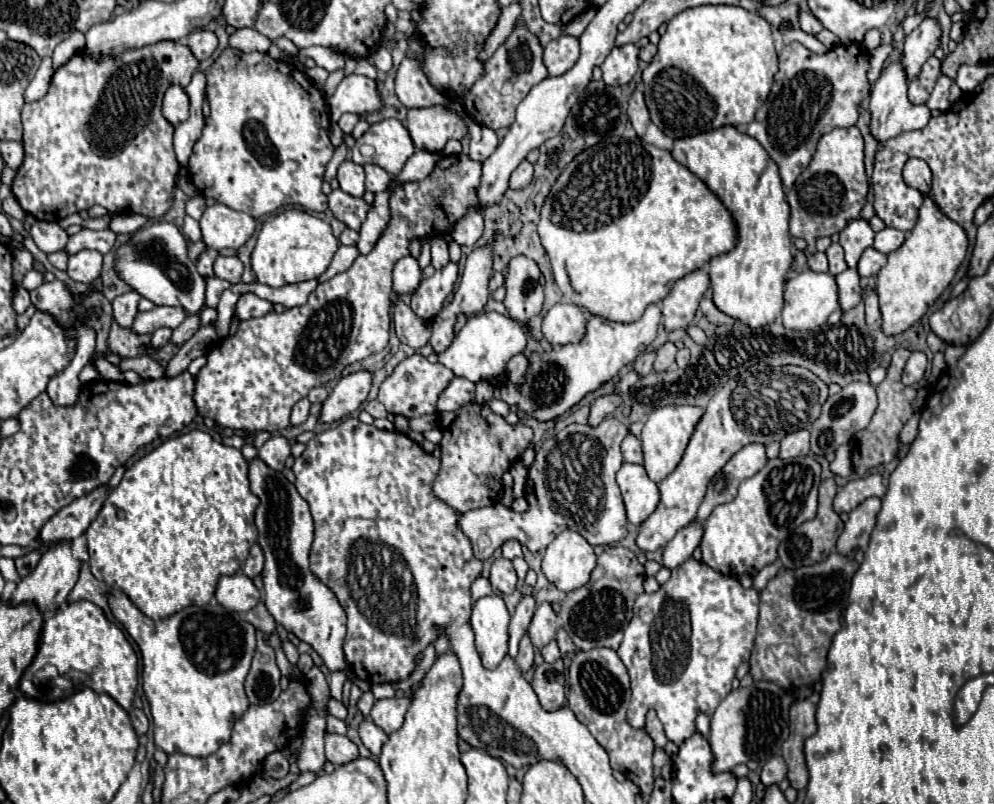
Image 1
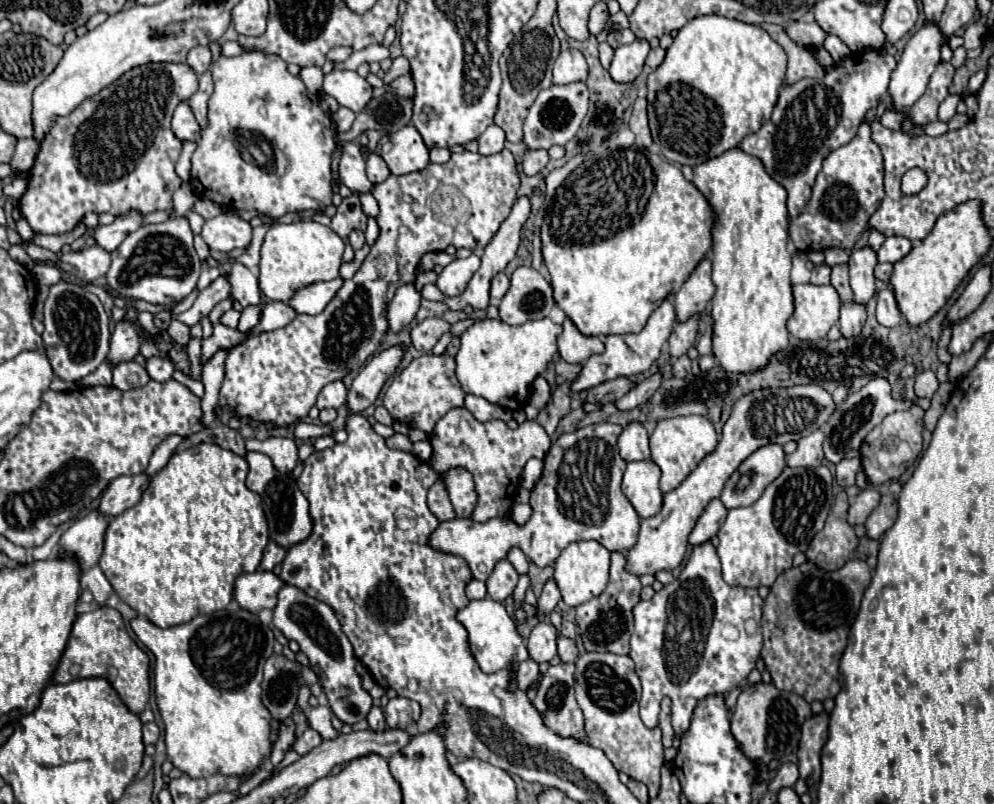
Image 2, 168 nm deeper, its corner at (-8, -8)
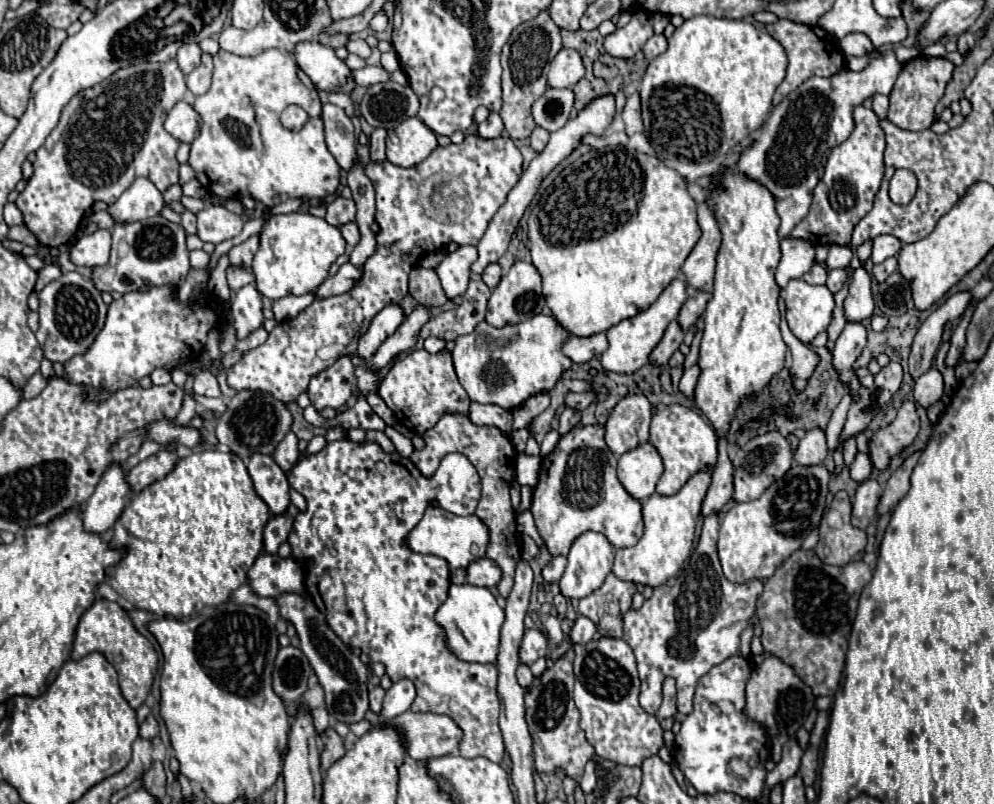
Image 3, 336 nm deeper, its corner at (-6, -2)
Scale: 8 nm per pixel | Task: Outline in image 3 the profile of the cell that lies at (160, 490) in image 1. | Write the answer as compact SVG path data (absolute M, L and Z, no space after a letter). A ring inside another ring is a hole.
M195 450L189 456L179 458L175 468L163 480L157 480L151 486L147 486L145 490L141 490L139 494L135 494L135 498L129 502L129 506L125 506L123 514L117 518L117 522L115 522L113 530L111 530L111 542L109 542L109 546L113 550L121 550L123 556L121 556L119 564L115 564L115 566L105 570L105 582L117 594L121 594L125 600L129 600L139 610L151 612L155 616L187 618L191 614L201 612L205 606L217 606L217 604L225 602L233 590L237 590L241 584L245 584L247 570L251 568L255 558L261 554L261 548L263 548L263 528L265 528L267 520L269 520L269 508L255 494L253 482L251 482L249 474L247 474L247 468L245 468L243 460L237 454L233 454L233 452L219 452L219 450Z

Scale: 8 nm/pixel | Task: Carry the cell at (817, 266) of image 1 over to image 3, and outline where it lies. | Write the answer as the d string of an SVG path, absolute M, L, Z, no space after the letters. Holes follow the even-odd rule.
M813 264L811 270L803 274L803 280L809 282L809 284L825 284L825 280L827 280L827 270L825 270L823 266L819 266L819 264Z

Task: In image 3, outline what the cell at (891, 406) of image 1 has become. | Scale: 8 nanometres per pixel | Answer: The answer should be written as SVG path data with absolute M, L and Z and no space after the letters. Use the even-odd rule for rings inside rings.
M903 402L895 420L873 432L869 458L877 470L887 470L891 460L913 444L919 434L919 416L915 402Z

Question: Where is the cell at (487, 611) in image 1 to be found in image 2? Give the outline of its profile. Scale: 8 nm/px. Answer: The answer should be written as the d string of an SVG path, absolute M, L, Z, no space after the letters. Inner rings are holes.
M491 598L471 600L465 608L461 608L457 612L457 620L465 626L471 654L475 656L475 660L483 672L499 672L499 670L507 668L507 664L527 658L525 642L519 636L515 622L511 620L511 616L507 614L507 610L503 608L501 602L495 602Z

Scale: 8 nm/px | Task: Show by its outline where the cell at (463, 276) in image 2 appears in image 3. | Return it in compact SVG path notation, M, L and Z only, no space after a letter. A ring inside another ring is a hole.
M461 246L457 252L447 254L437 268L437 276L447 298L463 296L469 284L469 268L477 260L475 246Z

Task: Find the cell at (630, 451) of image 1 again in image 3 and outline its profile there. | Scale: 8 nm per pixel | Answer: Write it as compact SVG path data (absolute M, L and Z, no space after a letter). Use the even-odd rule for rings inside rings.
M643 394L623 398L605 424L605 442L615 456L621 456L649 442L651 404Z

